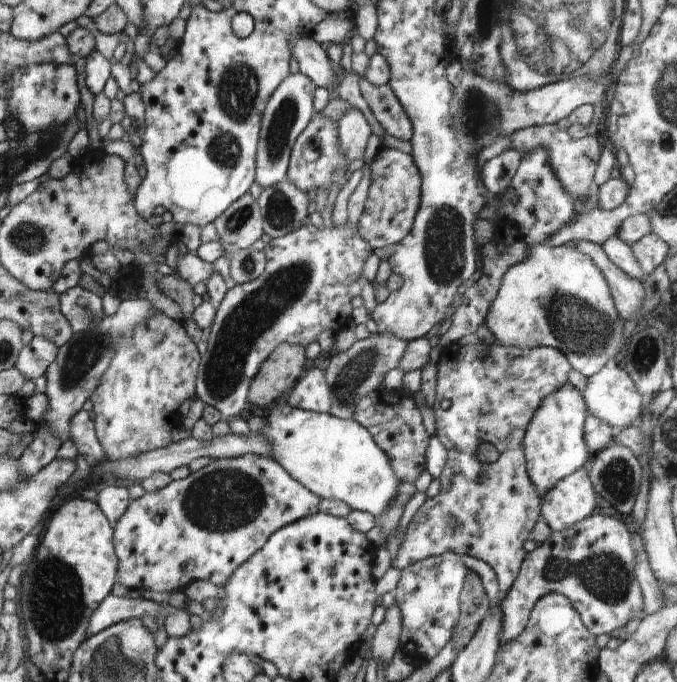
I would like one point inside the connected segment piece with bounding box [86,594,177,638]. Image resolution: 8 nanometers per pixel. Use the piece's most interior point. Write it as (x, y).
(113, 609)

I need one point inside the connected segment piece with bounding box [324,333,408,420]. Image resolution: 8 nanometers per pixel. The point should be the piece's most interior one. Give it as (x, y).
(351, 374)

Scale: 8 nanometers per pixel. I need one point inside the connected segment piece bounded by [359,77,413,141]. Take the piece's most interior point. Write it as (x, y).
(383, 103)

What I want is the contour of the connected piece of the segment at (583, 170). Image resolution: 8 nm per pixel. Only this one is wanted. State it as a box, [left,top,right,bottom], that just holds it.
[476,124,604,201]

